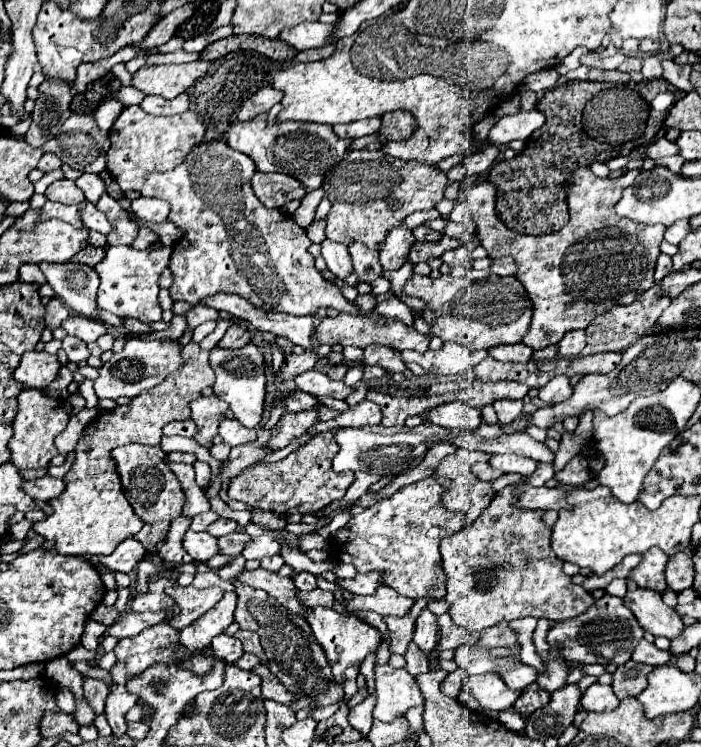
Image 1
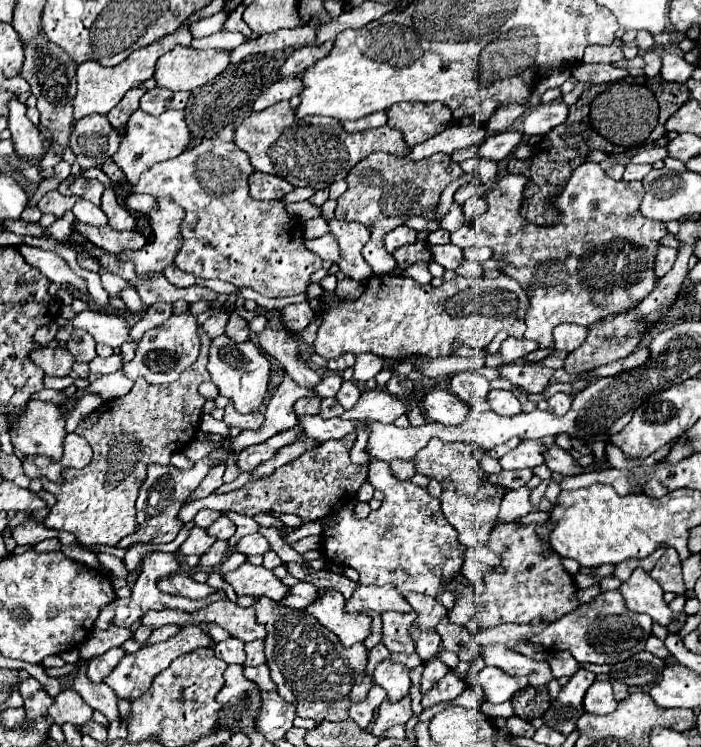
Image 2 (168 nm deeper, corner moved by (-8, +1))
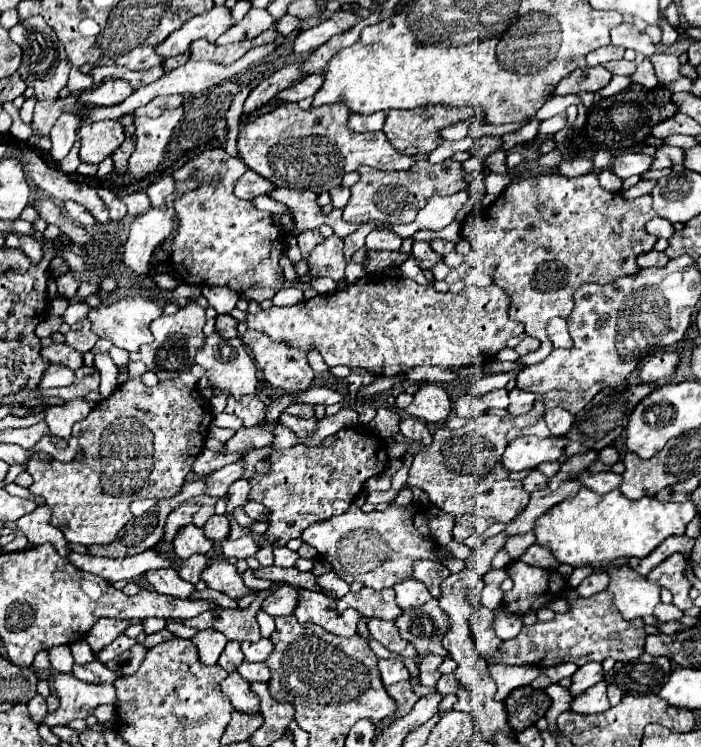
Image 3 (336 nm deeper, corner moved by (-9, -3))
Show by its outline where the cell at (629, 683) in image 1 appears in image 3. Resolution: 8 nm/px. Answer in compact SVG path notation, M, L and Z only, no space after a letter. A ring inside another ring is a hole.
M643 653L635 661L627 663L615 663L611 671L605 673L605 683L607 683L607 693L609 693L609 703L617 705L625 695L649 695L649 693L659 693L659 689L667 683L667 677L671 675L671 661L667 657L651 657Z

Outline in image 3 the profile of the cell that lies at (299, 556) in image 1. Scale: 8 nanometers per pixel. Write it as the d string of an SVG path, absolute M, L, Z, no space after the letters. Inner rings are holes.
M275 583L270 589L261 593L249 607L245 609L211 609L201 613L199 617L183 621L189 627L195 629L217 629L231 641L259 641L259 625L257 625L257 611L259 603L262 603L280 583Z

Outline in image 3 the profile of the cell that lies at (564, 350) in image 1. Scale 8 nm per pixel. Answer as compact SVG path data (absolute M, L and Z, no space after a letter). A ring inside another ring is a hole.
M551 319L547 325L547 337L553 343L553 347L563 347L569 349L573 345L569 331L567 331L567 323L565 319Z

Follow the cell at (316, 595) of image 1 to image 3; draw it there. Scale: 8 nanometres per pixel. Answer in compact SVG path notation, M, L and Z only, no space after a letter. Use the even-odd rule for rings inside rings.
M281 585L261 603L261 611L265 611L271 617L291 615L295 605L297 605L297 589L291 585Z

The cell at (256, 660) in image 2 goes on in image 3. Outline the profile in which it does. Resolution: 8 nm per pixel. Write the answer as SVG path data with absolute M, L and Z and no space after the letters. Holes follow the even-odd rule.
M261 639L259 643L243 641L241 649L243 649L243 655L245 655L245 661L257 663L257 661L265 661L269 657L269 653L273 651L273 643L271 643L271 639Z

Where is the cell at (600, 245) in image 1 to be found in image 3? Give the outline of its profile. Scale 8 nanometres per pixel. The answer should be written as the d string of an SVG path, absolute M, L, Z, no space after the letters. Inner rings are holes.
M587 173L587 175L571 177L571 179L569 179L569 177L563 177L563 175L539 175L539 177L523 179L523 181L519 181L519 183L511 183L511 185L499 195L499 199L497 199L493 205L489 205L487 209L481 209L477 215L471 215L471 217L465 219L465 223L461 225L461 229L463 229L461 235L471 243L471 247L473 247L475 251L481 251L481 253L483 253L483 265L485 265L487 275L491 275L491 277L493 277L493 283L499 285L499 287L507 293L507 297L511 297L509 317L515 319L515 321L525 323L525 331L527 331L531 337L541 339L541 347L539 347L535 353L527 353L527 355L519 357L517 363L521 363L521 365L541 363L541 361L551 353L553 345L551 345L551 341L547 339L547 333L545 333L547 321L553 319L553 317L569 317L569 313L573 311L573 291L579 289L579 285L583 285L583 283L601 283L601 285L605 285L605 283L613 283L613 281L615 281L617 277L621 277L621 275L633 275L633 273L639 271L639 267L637 267L637 255L643 253L643 251L651 251L653 245L655 245L655 241L657 241L657 237L653 237L653 235L649 235L649 233L645 231L645 223L647 223L653 215L655 215L655 211L653 211L653 207L651 207L651 197L649 197L649 195L639 197L639 199L635 199L635 201L627 201L627 199L623 199L621 193L609 193L609 191L605 191L605 189L599 185L597 173Z

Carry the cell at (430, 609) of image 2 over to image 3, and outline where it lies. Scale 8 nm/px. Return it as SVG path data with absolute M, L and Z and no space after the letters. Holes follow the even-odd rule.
M407 579L407 581L401 581L399 585L393 585L395 593L397 593L397 605L401 609L409 609L409 607L419 607L423 605L425 601L431 599L427 587L417 581L417 579Z

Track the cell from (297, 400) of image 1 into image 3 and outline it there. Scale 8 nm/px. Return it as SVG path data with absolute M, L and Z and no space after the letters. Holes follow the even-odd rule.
M291 403L285 411L287 411L289 415L303 417L303 419L313 419L313 417L315 417L315 409L313 409L309 403Z

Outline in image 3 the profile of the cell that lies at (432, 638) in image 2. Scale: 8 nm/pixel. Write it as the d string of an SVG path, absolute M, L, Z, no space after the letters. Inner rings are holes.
M437 599L427 601L421 609L403 609L403 615L395 625L401 637L415 645L419 655L447 655L441 639L449 631L449 617L441 611Z

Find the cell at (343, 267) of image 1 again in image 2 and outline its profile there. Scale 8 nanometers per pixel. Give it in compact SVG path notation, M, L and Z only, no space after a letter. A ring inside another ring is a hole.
M326 233L326 235L318 237L318 239L306 241L306 247L310 251L314 251L316 255L320 255L322 259L328 259L332 263L338 263L340 249L338 249L338 241L334 241L334 235L332 233Z

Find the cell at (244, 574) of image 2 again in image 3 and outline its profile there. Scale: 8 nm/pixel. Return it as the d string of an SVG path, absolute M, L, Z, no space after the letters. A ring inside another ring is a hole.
M215 561L215 563L207 565L201 573L201 581L205 581L209 589L221 591L221 593L229 595L231 599L241 599L251 593L245 587L243 579L239 577L235 565L227 563L227 561Z

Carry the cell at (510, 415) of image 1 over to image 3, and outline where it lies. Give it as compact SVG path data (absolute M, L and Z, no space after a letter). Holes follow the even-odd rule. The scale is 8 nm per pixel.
M497 389L497 391L489 391L481 397L481 401L485 403L485 407L497 407L497 409L507 409L509 405L509 397L507 397L507 389Z

